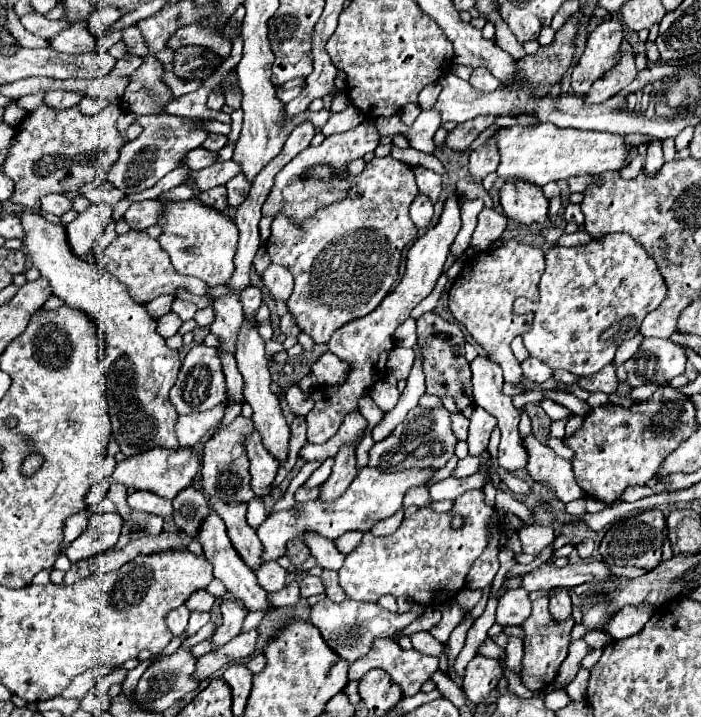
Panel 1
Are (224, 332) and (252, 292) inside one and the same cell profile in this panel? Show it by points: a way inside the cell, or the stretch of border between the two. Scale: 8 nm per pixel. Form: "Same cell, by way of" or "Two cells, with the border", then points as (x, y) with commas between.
Two cells, with the border (238, 293), (240, 303), (243, 307), (244, 317), (246, 319)

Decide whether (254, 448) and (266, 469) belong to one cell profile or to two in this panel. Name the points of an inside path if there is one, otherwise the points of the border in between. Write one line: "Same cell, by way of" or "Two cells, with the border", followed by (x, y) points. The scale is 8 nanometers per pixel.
Same cell, by way of (266, 457)

